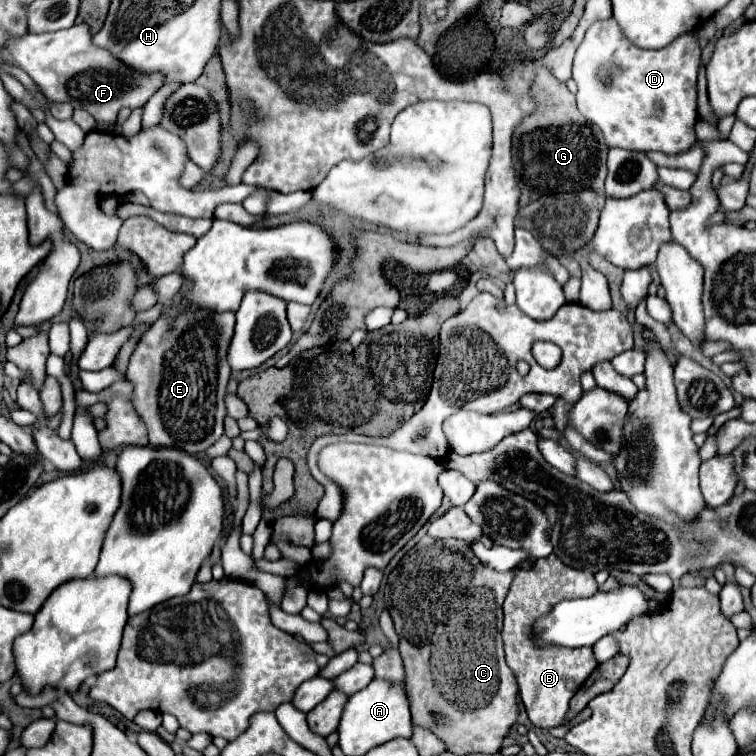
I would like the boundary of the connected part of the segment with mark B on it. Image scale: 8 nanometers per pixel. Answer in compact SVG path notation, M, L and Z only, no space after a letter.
M550 554L548 558L536 560L534 568L520 568L504 600L502 638L506 662L518 678L520 698L528 718L538 728L554 728L564 724L570 698L598 666L598 660L594 658L592 648L534 648L534 644L530 644L530 624L534 624L538 616L544 616L554 604L572 598L586 598L594 592L598 592L598 584L592 572L578 572Z

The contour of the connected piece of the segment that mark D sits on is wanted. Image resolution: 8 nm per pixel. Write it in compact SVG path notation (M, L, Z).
M614 18L596 22L574 56L578 110L602 130L608 148L682 154L696 144L698 68L700 46L692 32L678 36L666 48L644 50L622 34Z

